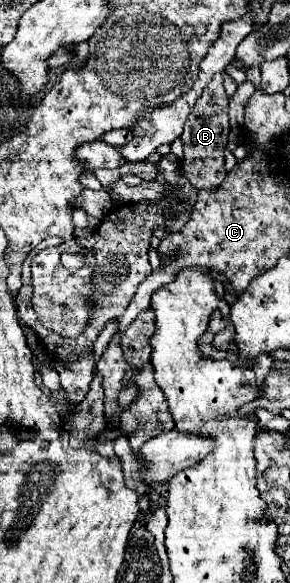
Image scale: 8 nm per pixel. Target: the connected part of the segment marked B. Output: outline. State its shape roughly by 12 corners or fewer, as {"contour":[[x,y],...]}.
{"contour":[[212,77],[190,111],[184,177],[214,189],[224,177],[228,95]]}

